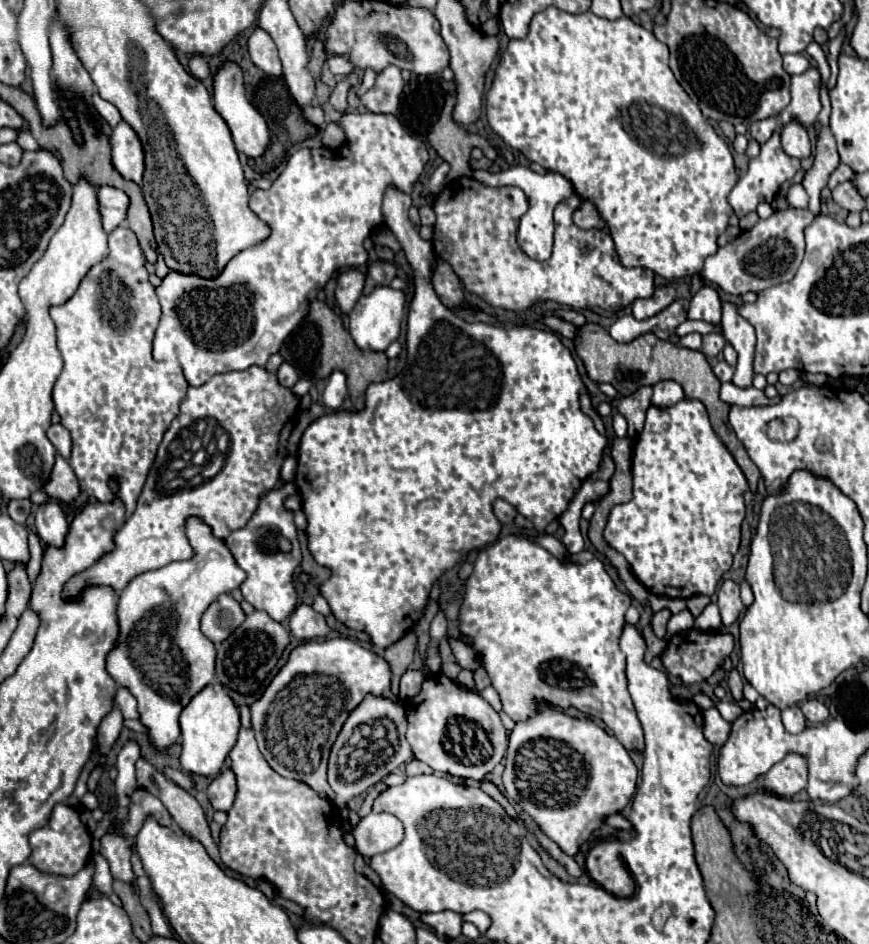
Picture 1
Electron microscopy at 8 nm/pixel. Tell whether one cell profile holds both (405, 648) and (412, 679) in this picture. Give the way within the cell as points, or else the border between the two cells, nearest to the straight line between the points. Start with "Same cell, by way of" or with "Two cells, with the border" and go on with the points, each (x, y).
Two cells, with the border (398, 697), (399, 690), (401, 687), (401, 678), (403, 677), (403, 674), (407, 672), (407, 670), (413, 667)

